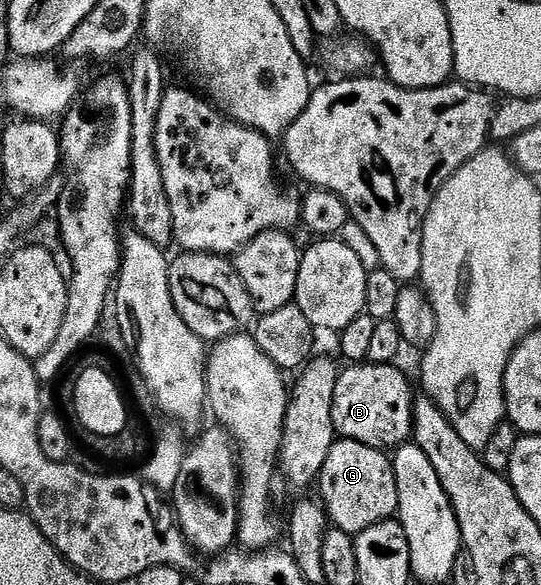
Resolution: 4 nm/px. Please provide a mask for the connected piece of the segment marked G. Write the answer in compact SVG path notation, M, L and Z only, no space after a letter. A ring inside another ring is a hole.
M348 438L336 441L335 447L323 465L323 473L317 479L317 487L323 493L322 505L334 529L358 536L382 522L392 521L399 512L399 493L392 459L369 444L354 442Z

